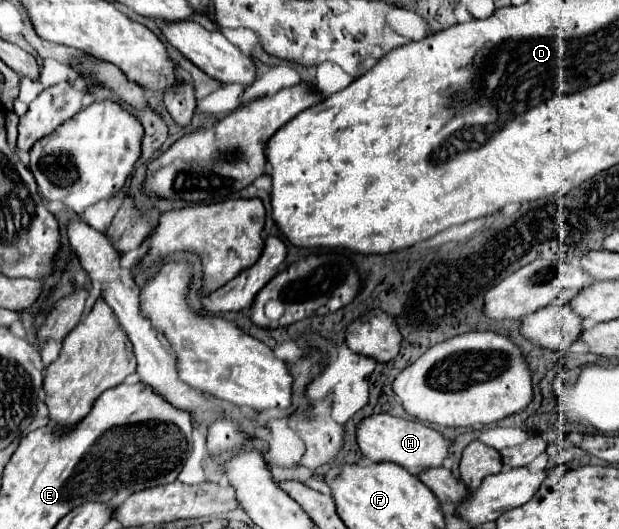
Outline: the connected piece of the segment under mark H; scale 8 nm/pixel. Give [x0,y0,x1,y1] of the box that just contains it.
[357,414,449,476]

